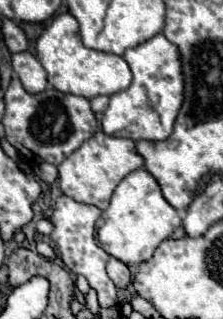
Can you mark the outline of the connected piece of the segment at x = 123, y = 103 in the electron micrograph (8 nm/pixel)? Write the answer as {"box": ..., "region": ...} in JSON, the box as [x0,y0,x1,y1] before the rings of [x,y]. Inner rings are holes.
{"box":[101,34,183,140],"region":[[[163,34],[153,36],[123,54],[133,72],[133,82],[127,90],[111,96],[111,102],[101,118],[101,128],[107,136],[139,140],[167,140],[173,132],[179,106],[183,104],[183,76],[179,70],[179,52]]]}

